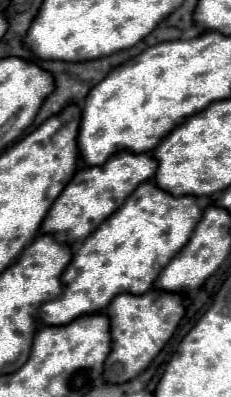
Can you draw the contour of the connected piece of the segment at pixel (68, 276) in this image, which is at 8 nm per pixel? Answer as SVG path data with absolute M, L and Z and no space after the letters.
M154 182L140 184L132 196L76 250L62 274L62 294L40 306L40 322L62 326L82 314L102 312L122 292L144 294L152 290L160 270L184 248L202 210L194 196L174 198Z

